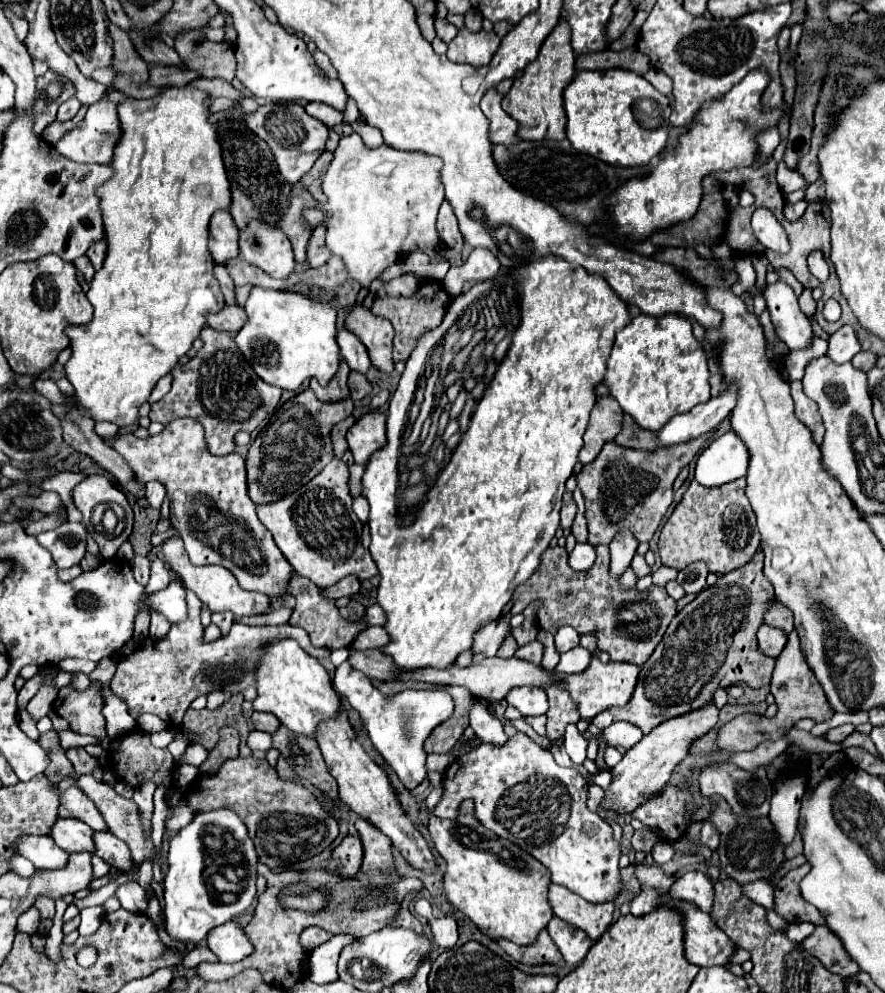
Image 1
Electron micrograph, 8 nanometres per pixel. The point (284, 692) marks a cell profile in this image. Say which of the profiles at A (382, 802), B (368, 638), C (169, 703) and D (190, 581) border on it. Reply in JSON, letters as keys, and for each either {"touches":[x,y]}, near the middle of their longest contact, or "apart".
{"A":{"touches":[325,721]},"B":"apart","C":{"touches":[274,642]},"D":"apart"}

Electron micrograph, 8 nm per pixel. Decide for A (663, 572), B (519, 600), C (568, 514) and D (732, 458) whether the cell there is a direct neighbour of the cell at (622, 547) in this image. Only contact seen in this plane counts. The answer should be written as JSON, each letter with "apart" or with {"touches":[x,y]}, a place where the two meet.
{"A":"apart","B":{"touches":[609,563]},"C":"apart","D":"apart"}

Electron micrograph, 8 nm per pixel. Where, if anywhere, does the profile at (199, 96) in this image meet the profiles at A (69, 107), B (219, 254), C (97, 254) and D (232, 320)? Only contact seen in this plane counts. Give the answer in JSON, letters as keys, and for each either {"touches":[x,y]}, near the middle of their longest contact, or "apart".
{"A":"apart","B":{"touches":[209,234]},"C":{"touches":[105,254]},"D":{"touches":[214,313]}}

